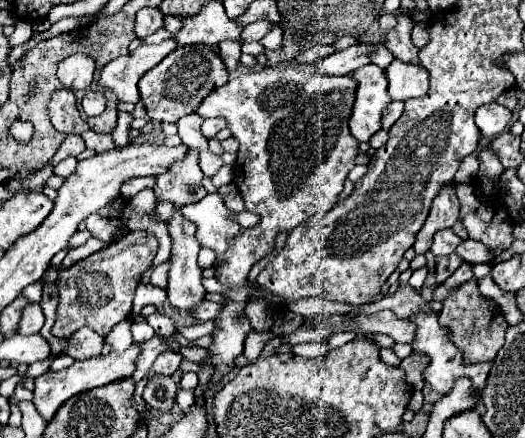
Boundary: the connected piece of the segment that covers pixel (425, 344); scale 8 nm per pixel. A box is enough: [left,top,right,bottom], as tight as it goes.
[406,312,492,396]

